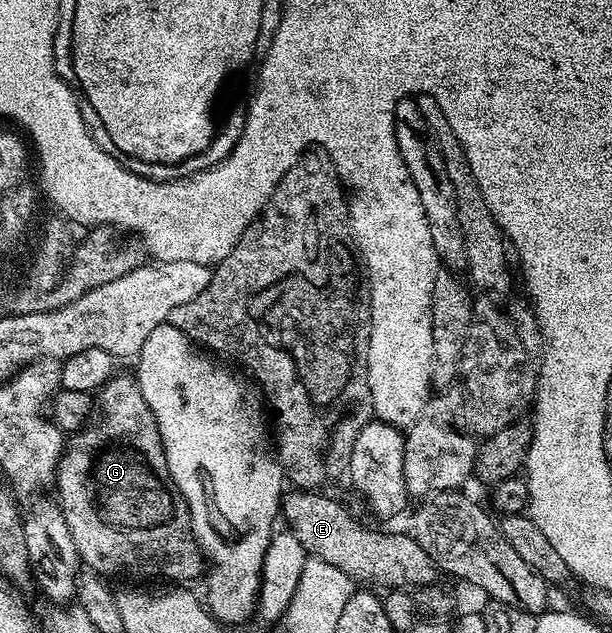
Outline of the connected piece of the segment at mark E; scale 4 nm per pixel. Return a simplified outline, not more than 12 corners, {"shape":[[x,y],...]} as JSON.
{"shape":[[325,492],[279,510],[306,555],[357,584],[431,586],[439,571],[412,533],[384,534]]}

